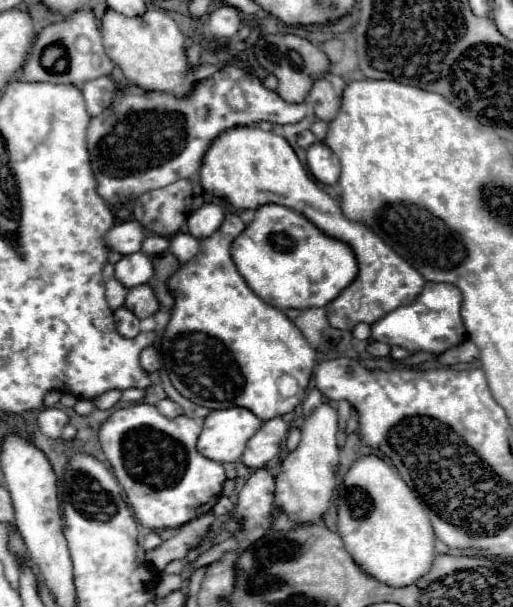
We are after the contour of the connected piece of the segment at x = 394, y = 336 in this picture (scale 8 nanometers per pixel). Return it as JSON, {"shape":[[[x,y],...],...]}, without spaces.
{"shape":[[[425,283],[421,295],[411,303],[391,311],[371,329],[373,339],[387,345],[399,345],[411,353],[431,353],[439,357],[463,341],[465,325],[461,321],[461,291],[451,283]]]}

